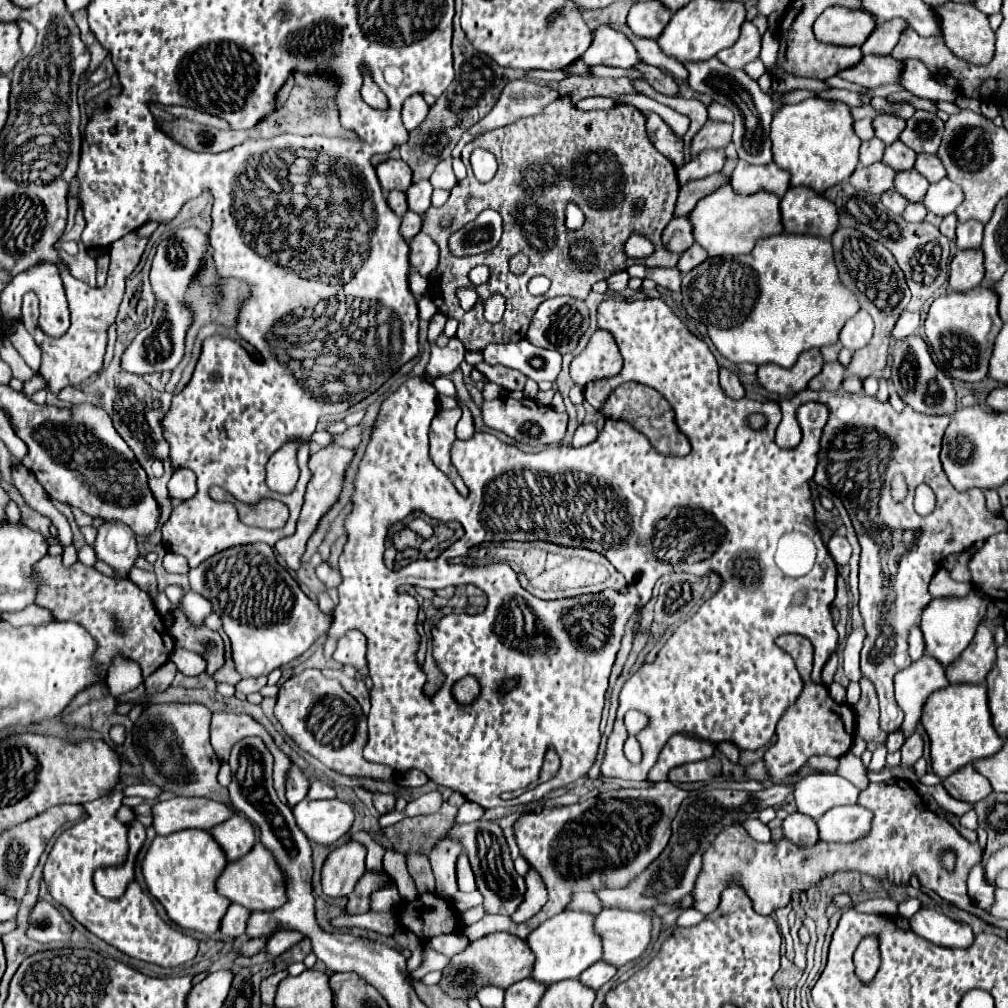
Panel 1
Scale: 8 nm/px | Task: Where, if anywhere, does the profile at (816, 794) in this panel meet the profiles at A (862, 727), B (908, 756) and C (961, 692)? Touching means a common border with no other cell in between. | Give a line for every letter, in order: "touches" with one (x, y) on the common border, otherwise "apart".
A: apart
B: apart
C: apart

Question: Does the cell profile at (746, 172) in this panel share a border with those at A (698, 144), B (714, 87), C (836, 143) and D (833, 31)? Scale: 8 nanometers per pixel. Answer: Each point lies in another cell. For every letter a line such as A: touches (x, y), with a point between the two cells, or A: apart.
A: apart
B: touches (754, 164)
C: touches (785, 170)
D: apart

